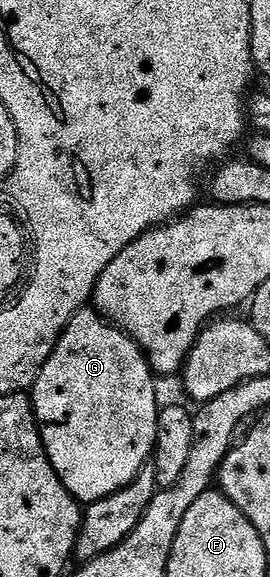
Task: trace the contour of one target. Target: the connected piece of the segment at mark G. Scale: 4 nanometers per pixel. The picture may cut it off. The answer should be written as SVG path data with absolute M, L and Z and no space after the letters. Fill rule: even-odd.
M94 308L78 310L69 320L66 328L63 329L63 334L57 340L49 360L45 360L34 386L31 387L29 397L31 407L35 410L35 423L39 425L39 435L43 441L43 446L47 449L47 458L53 464L55 475L59 477L63 487L70 492L76 502L90 504L105 496L113 496L118 490L128 486L143 471L144 466L152 461L155 453L155 441L157 440L157 420L161 409L159 394L155 391L155 381L157 381L157 375L151 369L146 352L124 330L108 322L98 310Z

